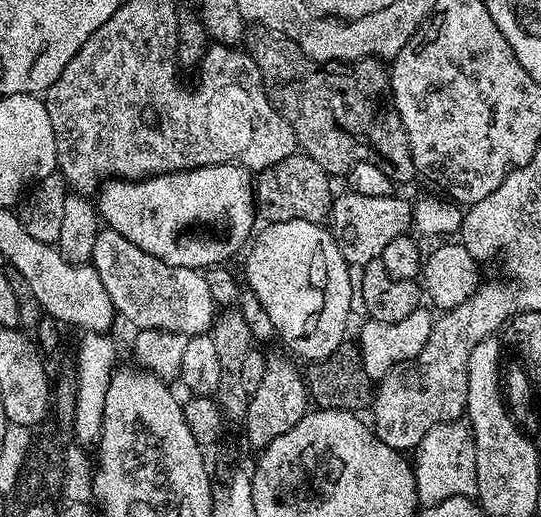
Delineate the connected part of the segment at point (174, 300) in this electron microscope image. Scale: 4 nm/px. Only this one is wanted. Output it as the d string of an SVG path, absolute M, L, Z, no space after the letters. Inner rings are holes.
M102 229L98 233L90 263L102 277L102 283L106 285L106 291L110 293L112 304L116 306L117 316L121 320L125 319L126 322L133 323L133 328L142 331L146 329L173 331L185 337L207 335L211 332L218 308L210 293L210 285L206 285L206 277L197 268L166 265L166 261L138 249L134 241L122 237L122 233L111 229Z

